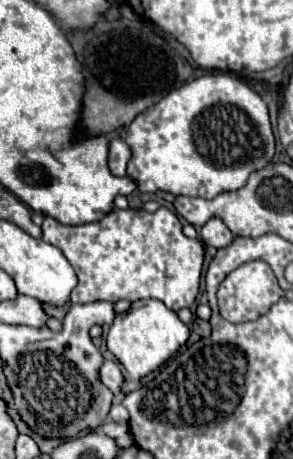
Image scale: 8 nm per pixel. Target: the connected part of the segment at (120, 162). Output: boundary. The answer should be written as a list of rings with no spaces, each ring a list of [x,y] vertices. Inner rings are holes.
[[[116,138],[110,142],[110,156],[108,156],[108,168],[114,176],[124,176],[126,174],[126,164],[130,158],[128,144],[122,138]]]

